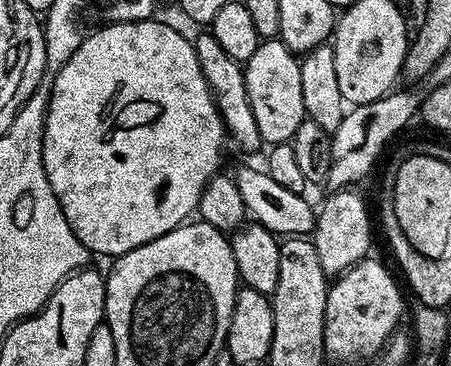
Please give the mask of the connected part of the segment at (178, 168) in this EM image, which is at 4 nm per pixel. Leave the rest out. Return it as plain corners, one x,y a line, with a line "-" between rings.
151,18
129,24
105,23
104,28
98,29
93,36
85,35
78,50
74,50
72,57
60,67
59,72
55,73
53,80
56,81
50,84
48,117
44,123
42,162
46,178
62,206
62,214
66,214
66,222
70,222
76,237
92,254
129,252
135,245
145,244
156,236
179,228
186,220
184,212
195,213
199,209
202,190
208,181
221,171
220,159
224,156
226,129
224,120
216,109
216,100
212,96
210,86
202,74
202,66
198,66
198,54
194,54
194,46
189,37
184,37
178,29
171,28
158,19

